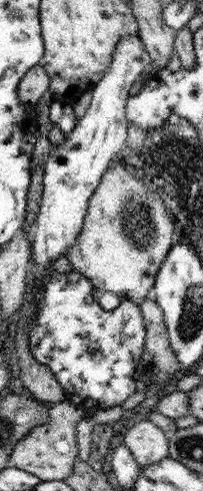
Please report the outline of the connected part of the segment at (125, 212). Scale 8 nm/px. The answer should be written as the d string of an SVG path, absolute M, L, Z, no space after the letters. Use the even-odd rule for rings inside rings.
M124 165L109 167L93 191L77 243L67 253L73 269L90 279L98 291L113 291L120 300L129 299L139 306L148 299L157 271L175 242L169 211L159 199L163 195L145 187L137 177L133 179Z

